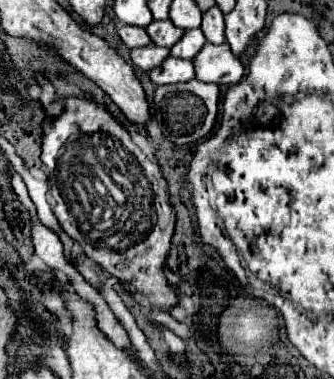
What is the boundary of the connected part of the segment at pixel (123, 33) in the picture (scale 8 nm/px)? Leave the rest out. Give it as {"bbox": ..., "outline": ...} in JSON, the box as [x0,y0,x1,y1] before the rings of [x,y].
{"bbox":[118,26,152,50],"outline":[[[120,26],[120,28],[118,28],[118,36],[120,36],[120,40],[122,40],[130,50],[152,44],[152,40],[150,40],[150,36],[146,34],[146,30],[144,30],[144,28],[138,28],[138,26]]]}

